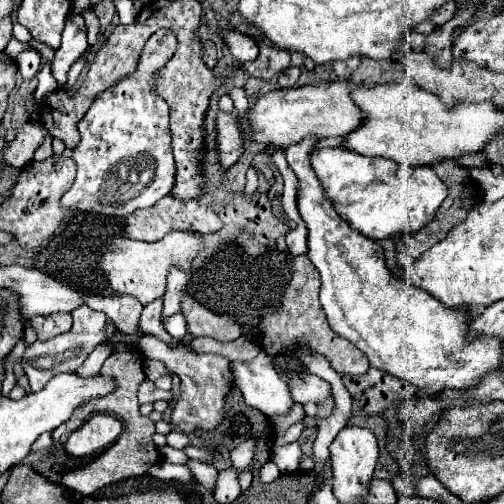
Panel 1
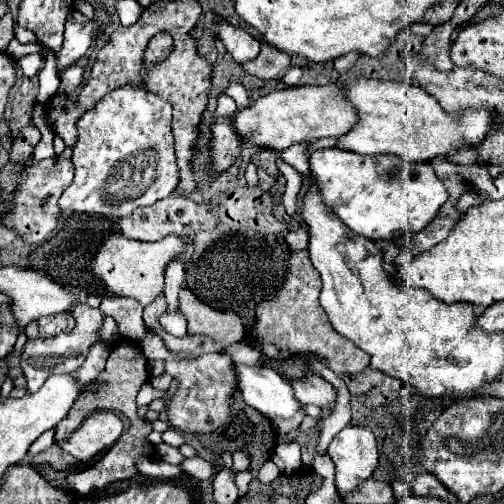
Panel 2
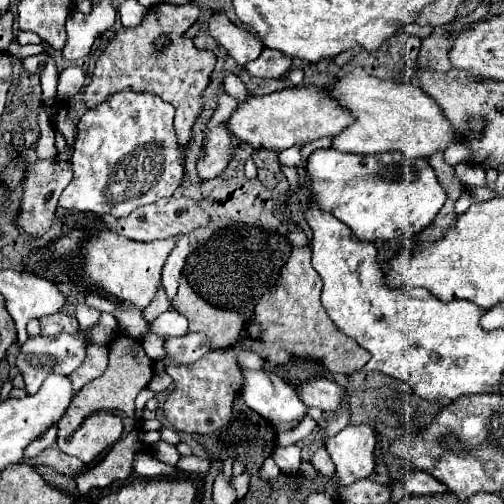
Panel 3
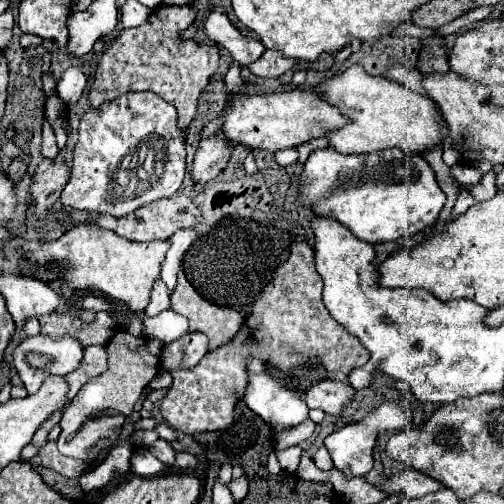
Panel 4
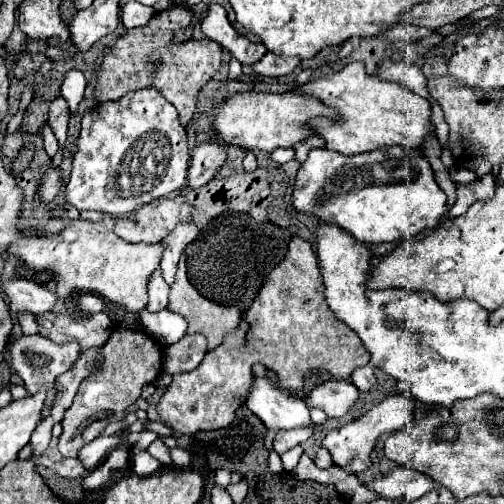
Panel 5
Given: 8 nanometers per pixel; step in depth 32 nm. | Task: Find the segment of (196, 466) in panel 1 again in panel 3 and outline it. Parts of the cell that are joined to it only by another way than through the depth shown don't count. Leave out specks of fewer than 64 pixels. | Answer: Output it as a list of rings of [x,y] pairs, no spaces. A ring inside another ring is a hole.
[[[180,456],[176,468],[184,470],[184,472],[190,472],[190,474],[206,476],[208,474],[208,468],[210,468],[210,462],[208,460],[202,460],[202,458],[196,458],[196,456]]]

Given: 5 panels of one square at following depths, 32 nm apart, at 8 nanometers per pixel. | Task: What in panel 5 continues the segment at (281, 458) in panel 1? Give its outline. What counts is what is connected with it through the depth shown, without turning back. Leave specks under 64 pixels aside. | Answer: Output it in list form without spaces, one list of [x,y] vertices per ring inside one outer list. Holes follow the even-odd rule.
[[[294,446],[294,448],[290,448],[288,452],[284,452],[280,458],[282,458],[282,462],[284,462],[284,470],[292,470],[296,464],[298,464],[298,458],[302,456],[302,446]]]

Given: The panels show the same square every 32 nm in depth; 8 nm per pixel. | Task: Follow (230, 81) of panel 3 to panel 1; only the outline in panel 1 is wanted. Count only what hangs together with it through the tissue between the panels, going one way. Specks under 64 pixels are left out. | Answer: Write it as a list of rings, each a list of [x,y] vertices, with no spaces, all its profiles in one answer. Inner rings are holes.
[[[234,86],[234,88],[230,88],[230,90],[228,90],[228,96],[234,100],[234,106],[236,106],[236,114],[238,114],[238,116],[242,116],[242,114],[244,114],[244,112],[250,108],[244,88]]]

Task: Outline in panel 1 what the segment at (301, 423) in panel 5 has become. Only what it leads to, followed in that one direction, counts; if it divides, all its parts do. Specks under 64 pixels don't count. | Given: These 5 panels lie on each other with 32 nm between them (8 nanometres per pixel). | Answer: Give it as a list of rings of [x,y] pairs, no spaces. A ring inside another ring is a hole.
[[[262,350],[256,360],[242,364],[232,362],[234,386],[242,392],[248,406],[260,410],[264,416],[286,416],[294,408],[294,400],[286,380],[274,370],[274,358]]]

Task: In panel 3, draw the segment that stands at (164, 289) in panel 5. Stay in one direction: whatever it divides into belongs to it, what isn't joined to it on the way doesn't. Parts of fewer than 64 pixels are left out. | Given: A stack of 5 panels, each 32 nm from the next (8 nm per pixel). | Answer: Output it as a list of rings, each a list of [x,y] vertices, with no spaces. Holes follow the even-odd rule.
[[[158,286],[156,294],[154,294],[154,300],[144,308],[144,318],[146,320],[154,320],[158,314],[162,314],[166,308],[170,308],[170,300],[166,296],[166,290],[164,286]]]

